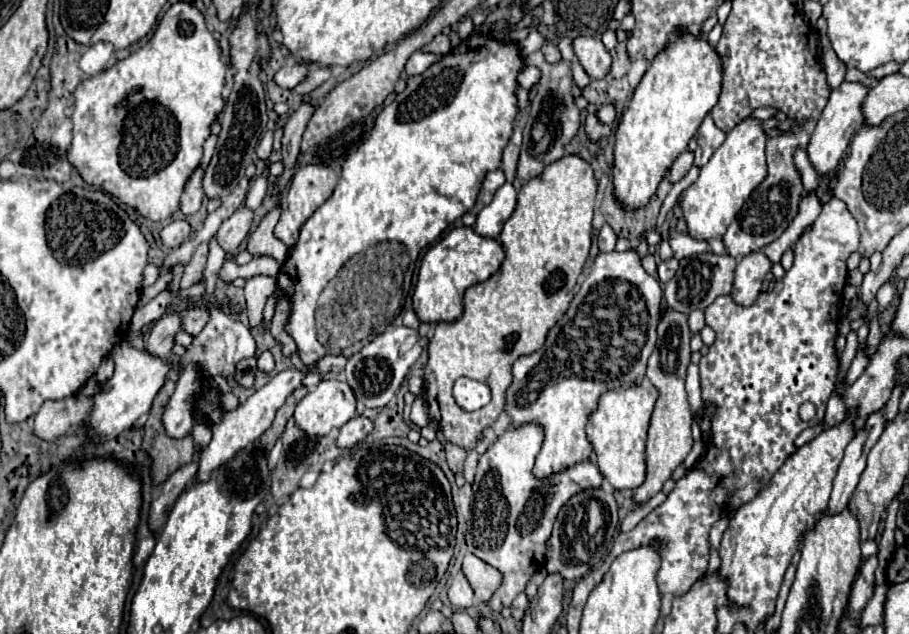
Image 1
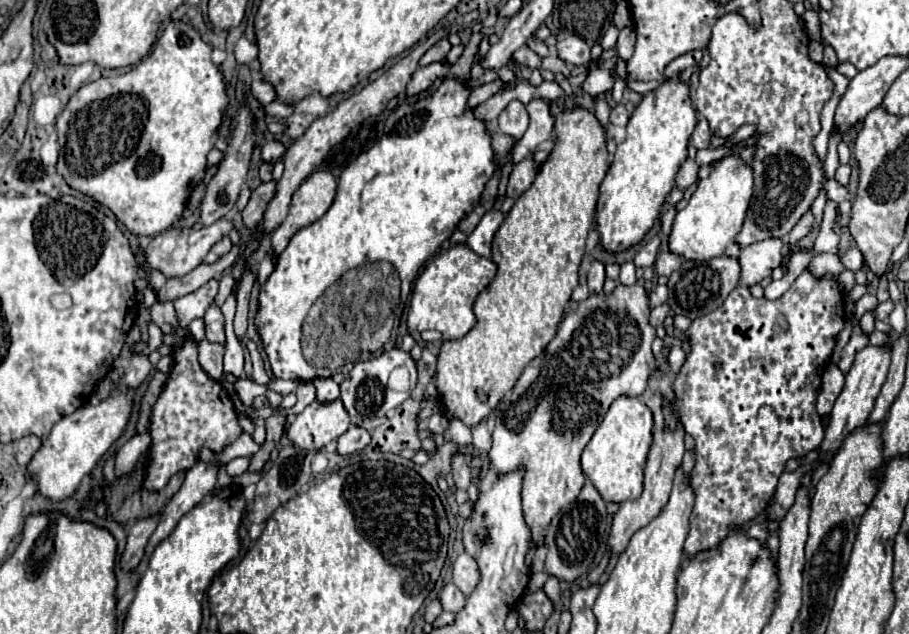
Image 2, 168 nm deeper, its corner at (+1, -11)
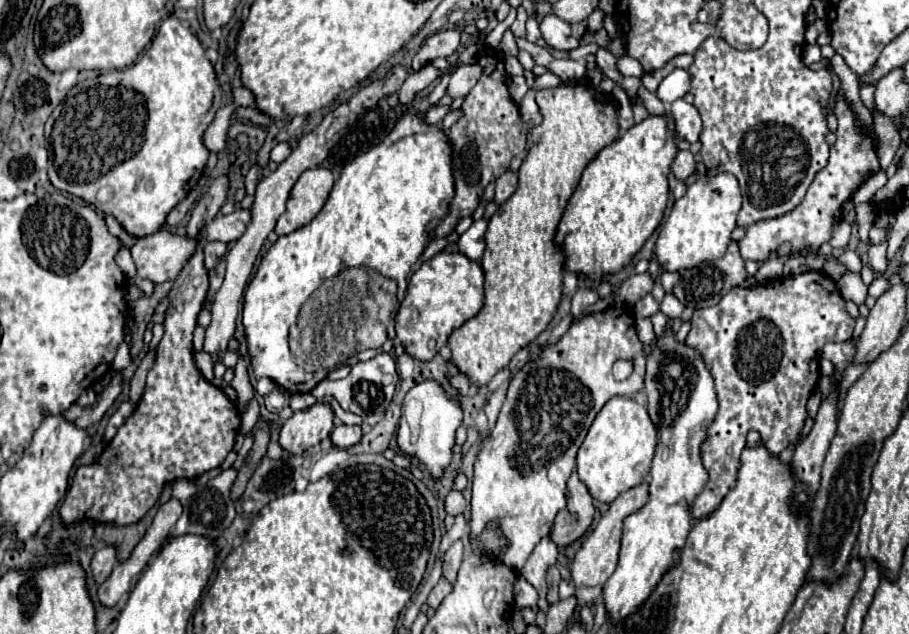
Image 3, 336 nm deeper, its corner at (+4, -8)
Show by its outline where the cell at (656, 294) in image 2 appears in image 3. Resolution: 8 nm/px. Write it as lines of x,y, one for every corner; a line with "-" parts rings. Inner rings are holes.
652,293
644,295
636,305
634,305
634,315
640,319
640,317
652,317
656,311
658,311
658,301
652,297

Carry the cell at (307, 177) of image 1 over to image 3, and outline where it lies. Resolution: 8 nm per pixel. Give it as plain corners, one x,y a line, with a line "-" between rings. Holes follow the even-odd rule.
314,167
300,175
294,189
290,191
290,199
286,211
278,219
276,235
288,235
304,225
308,225
318,211
324,207
334,185
334,175
326,167

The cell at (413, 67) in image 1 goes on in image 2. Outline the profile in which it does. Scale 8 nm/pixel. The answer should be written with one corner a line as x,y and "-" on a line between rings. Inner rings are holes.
439,62
439,64
429,64
425,68
417,68
411,82
407,84
407,96
415,96
419,92
425,92
437,78
445,76
449,72
449,64
447,62

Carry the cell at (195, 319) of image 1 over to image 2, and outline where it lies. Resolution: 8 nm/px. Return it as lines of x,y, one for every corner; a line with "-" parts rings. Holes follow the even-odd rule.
157,302
149,308
153,322
165,332
165,334
173,334
175,328
179,326
177,316
175,316
175,308
171,302

